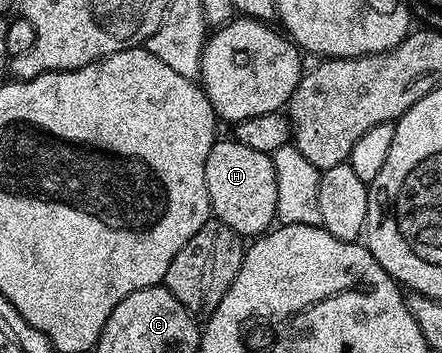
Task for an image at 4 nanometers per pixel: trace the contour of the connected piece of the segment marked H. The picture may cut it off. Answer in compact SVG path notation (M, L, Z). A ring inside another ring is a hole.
M232 137L219 138L208 153L204 177L213 218L243 237L257 237L271 230L276 219L276 169L271 156L248 149Z

